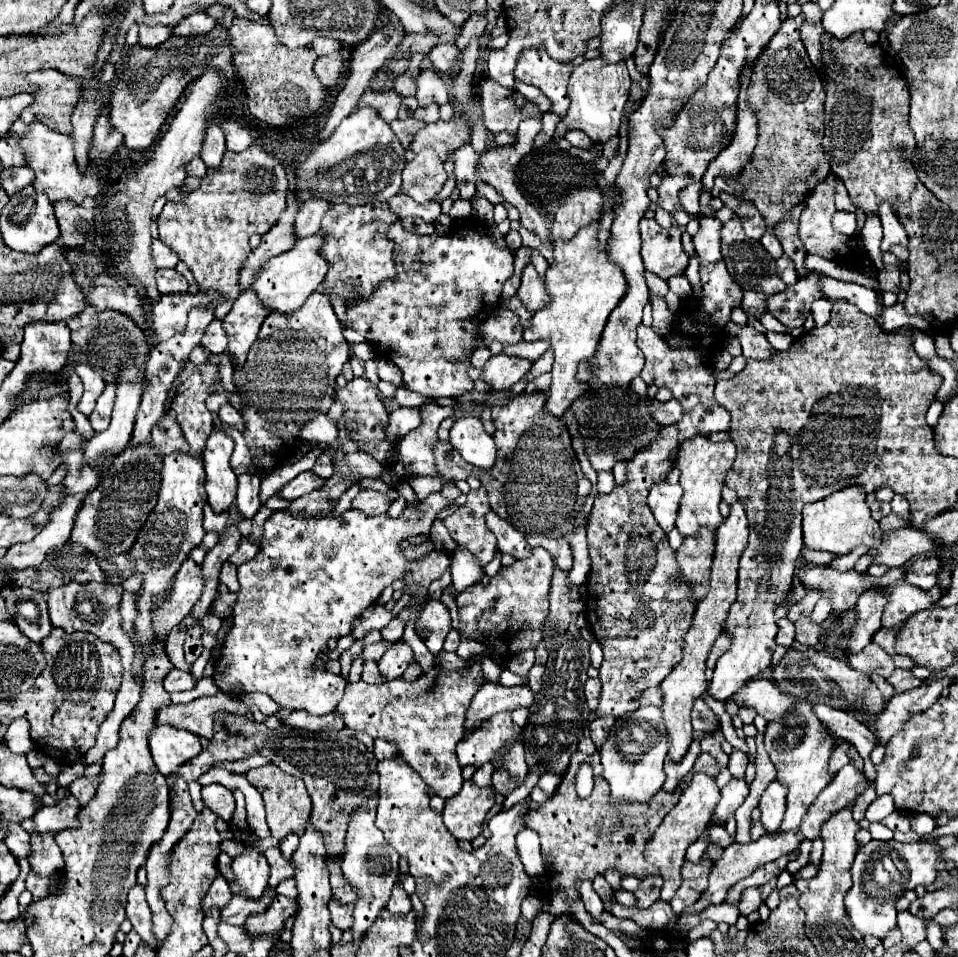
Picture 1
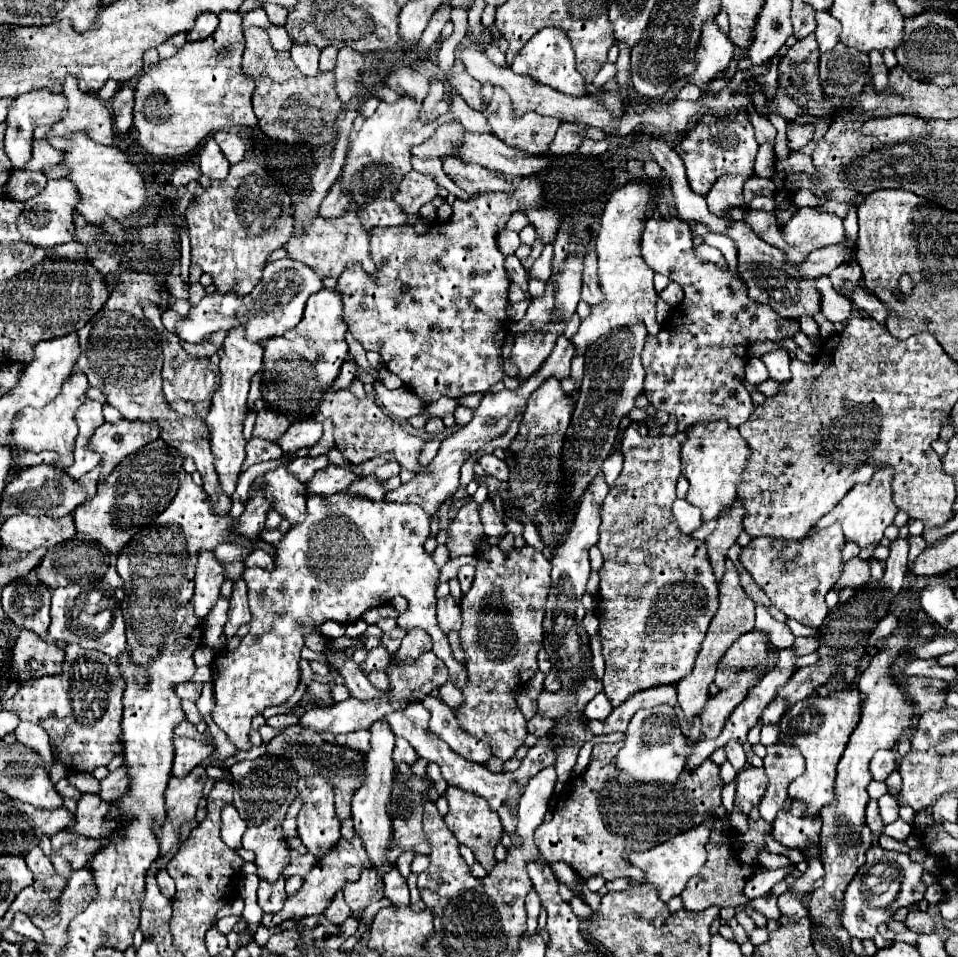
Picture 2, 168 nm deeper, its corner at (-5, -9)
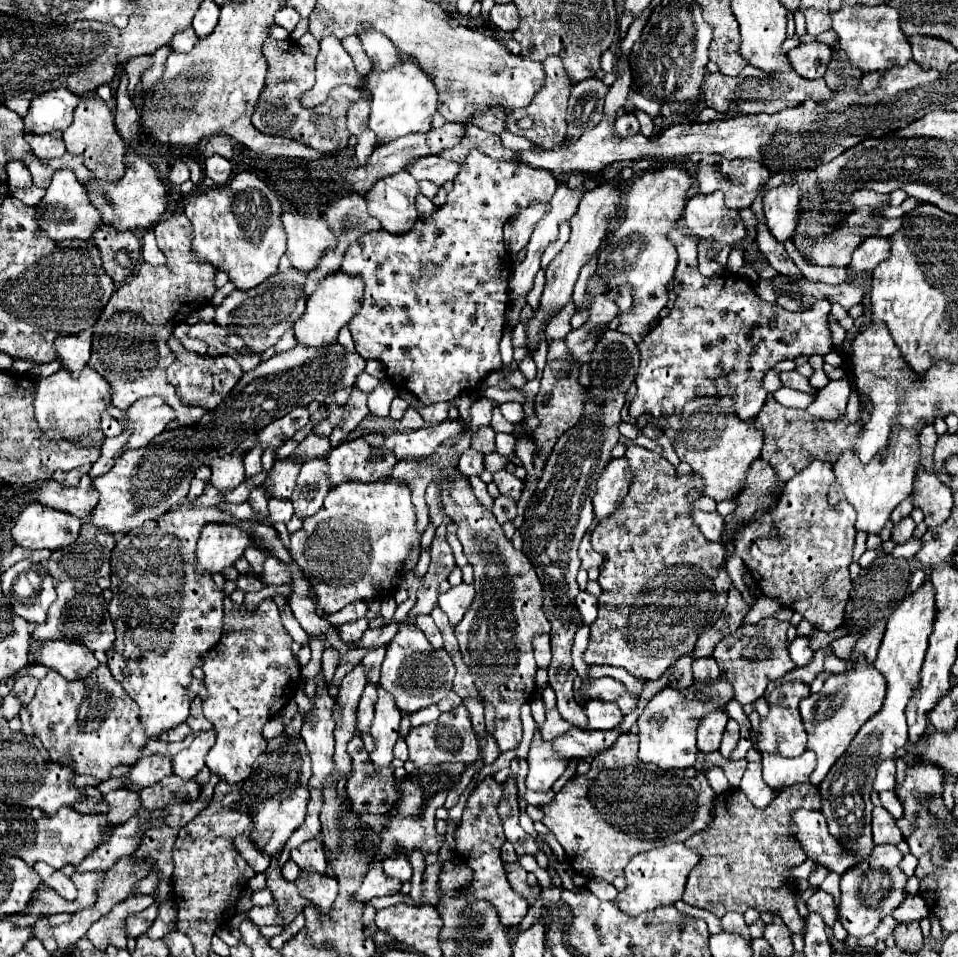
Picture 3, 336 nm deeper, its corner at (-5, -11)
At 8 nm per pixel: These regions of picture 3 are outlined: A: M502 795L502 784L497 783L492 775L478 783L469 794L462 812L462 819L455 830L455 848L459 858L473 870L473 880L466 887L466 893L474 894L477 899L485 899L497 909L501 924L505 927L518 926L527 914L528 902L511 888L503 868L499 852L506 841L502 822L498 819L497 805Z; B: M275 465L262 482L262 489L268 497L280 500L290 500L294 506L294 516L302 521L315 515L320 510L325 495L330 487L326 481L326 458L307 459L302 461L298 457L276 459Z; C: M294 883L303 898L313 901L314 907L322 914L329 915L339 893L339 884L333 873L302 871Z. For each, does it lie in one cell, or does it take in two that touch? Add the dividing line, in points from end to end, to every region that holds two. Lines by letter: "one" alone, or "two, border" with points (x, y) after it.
A: one
B: two, border (302, 461), (297, 471), (291, 499)
C: one

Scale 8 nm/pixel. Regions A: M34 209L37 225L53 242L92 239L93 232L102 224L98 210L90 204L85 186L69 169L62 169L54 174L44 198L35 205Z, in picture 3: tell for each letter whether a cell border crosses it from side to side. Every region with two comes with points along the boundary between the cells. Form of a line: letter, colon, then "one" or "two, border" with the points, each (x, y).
A: one

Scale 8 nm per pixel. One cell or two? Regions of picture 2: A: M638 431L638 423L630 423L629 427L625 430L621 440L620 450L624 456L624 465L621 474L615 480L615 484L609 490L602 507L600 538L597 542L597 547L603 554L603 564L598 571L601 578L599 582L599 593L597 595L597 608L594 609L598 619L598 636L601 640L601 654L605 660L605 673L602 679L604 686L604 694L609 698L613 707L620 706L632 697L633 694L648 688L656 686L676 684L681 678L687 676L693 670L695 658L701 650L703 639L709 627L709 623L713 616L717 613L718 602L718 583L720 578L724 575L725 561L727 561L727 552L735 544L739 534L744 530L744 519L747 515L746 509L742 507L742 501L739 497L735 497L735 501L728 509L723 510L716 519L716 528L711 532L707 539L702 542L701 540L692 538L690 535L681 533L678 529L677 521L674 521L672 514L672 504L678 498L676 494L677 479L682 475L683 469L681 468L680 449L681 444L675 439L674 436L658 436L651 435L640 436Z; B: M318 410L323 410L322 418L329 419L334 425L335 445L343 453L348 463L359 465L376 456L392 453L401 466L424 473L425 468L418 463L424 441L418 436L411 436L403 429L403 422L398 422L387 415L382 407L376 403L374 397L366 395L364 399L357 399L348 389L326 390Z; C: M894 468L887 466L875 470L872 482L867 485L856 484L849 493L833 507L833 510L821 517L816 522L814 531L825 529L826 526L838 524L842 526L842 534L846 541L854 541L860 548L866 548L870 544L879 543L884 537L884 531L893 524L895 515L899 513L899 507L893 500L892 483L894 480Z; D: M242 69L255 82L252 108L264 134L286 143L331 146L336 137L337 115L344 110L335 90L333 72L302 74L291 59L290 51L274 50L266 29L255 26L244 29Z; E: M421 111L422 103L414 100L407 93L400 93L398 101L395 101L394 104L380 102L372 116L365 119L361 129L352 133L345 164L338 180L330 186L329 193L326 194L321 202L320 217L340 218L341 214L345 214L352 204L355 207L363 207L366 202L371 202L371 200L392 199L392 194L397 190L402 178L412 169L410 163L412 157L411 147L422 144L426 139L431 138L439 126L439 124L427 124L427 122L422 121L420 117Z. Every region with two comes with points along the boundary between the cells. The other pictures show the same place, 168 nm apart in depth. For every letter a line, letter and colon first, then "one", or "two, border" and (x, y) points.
A: two, border (704, 542), (709, 564), (718, 582)
B: one
C: one
D: one
E: two, border (338, 178), (341, 186), (348, 193), (353, 203)

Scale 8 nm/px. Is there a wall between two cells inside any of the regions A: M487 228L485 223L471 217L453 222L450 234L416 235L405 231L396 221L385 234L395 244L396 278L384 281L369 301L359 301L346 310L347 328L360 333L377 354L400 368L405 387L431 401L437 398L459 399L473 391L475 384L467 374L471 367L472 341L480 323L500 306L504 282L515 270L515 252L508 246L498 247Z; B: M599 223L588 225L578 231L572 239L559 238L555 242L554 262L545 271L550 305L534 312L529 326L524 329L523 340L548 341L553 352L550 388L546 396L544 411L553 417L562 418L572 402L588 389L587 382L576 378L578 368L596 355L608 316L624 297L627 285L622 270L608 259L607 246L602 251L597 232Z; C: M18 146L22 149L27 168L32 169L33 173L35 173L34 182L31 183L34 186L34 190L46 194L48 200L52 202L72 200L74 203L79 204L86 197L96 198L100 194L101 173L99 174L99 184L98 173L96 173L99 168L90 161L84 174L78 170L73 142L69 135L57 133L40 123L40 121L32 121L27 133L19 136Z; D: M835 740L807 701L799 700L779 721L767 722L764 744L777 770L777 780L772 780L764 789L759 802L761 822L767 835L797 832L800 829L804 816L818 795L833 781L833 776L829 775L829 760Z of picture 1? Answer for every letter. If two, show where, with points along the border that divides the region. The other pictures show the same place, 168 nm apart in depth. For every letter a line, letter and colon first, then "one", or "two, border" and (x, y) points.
A: one
B: one
C: one
D: two, border (776, 780), (786, 791), (785, 809), (779, 826), (773, 832), (767, 833)

